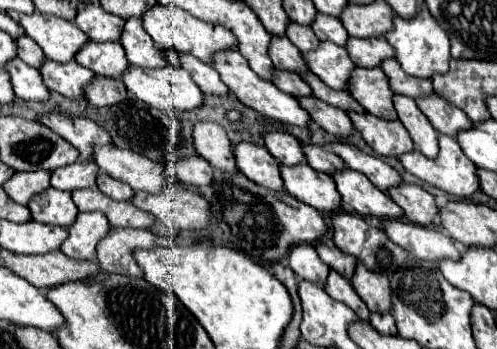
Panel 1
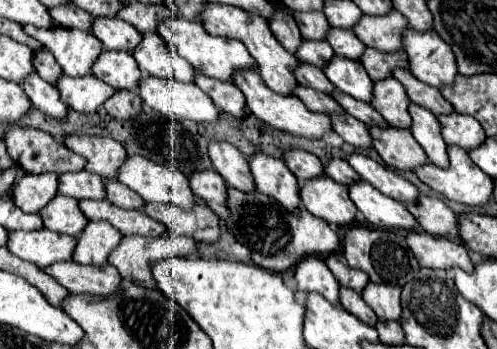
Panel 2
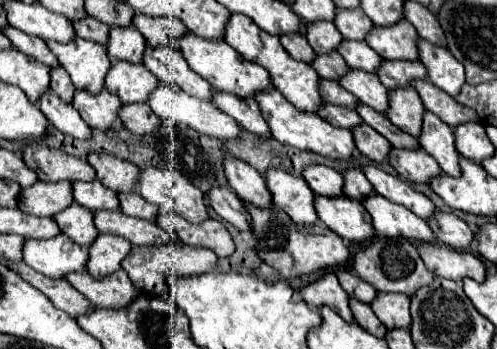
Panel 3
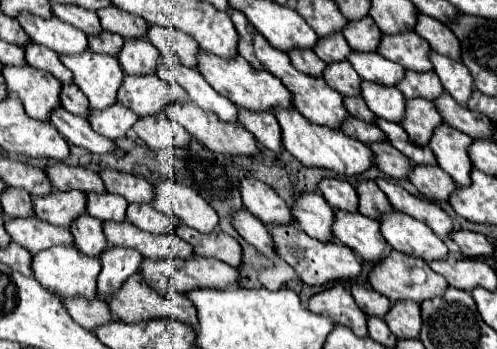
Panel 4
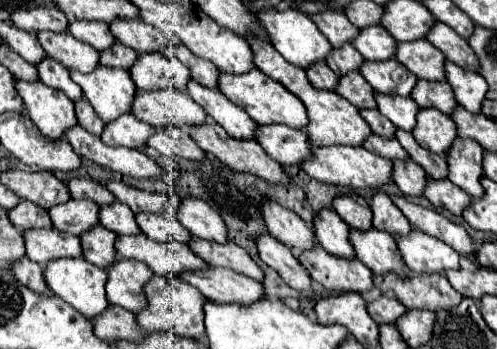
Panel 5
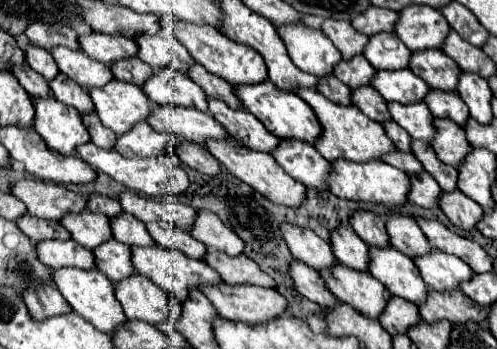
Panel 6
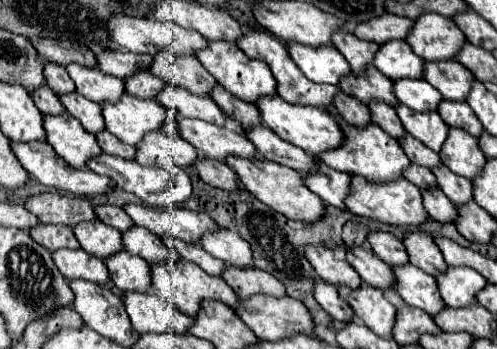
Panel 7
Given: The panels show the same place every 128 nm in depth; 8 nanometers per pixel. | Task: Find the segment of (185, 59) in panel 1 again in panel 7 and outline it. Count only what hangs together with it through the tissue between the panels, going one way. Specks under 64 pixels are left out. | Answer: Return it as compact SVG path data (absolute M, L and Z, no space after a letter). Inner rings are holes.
M324 164L324 172L320 172L320 176L312 176L312 178L304 178L306 186L318 194L326 204L346 210L344 200L350 196L352 192L352 178L344 172L336 172L332 168L328 168Z

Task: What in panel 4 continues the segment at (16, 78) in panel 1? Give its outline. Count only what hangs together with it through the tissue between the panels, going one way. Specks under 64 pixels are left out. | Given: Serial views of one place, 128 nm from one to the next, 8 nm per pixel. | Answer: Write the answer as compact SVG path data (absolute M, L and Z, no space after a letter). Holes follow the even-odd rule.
M58 108L56 112L52 112L50 122L74 146L86 148L92 154L112 154L112 152L116 152L116 144L112 140L92 132L88 120L84 120L80 116L72 116L64 108Z

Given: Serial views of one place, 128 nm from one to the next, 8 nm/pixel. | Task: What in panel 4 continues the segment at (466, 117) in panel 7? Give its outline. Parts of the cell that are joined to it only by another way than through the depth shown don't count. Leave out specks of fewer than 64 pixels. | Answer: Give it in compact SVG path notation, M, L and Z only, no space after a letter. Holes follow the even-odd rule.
M408 70L404 80L398 84L398 90L408 98L426 98L426 100L436 100L436 96L440 98L444 94L444 86L440 84L438 76L434 72L412 72Z

